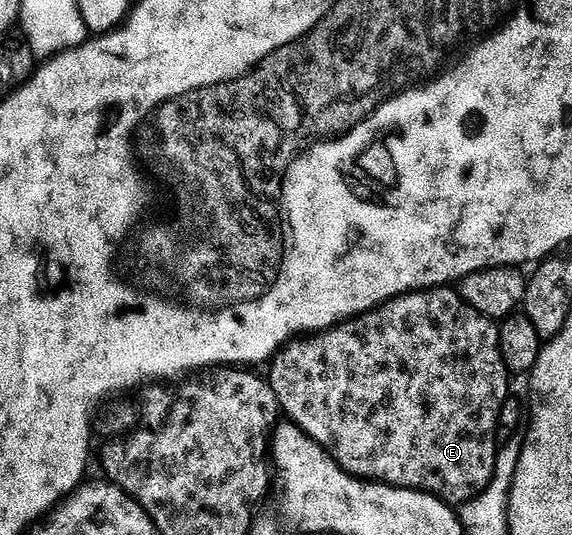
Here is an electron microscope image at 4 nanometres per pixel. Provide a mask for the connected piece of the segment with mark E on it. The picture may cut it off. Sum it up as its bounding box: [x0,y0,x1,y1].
[267,287,511,507]

